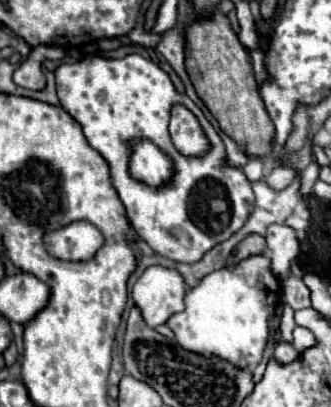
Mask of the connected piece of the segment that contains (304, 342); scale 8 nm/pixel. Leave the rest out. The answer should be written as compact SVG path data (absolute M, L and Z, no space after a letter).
M295 327L295 349L297 349L299 353L305 351L309 345L313 345L313 341L315 341L315 337L311 335L309 329L305 329L305 327Z

